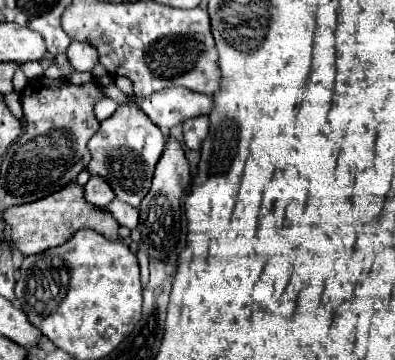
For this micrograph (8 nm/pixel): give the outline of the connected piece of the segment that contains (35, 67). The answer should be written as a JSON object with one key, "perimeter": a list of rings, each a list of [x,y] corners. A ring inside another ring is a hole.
{"perimeter":[[[39,61],[23,63],[23,65],[21,65],[21,69],[25,71],[25,75],[27,75],[27,79],[29,79],[29,81],[31,81],[31,79],[35,79],[35,77],[41,77],[41,75],[43,75],[43,67],[41,67],[41,63],[39,63]]]}

